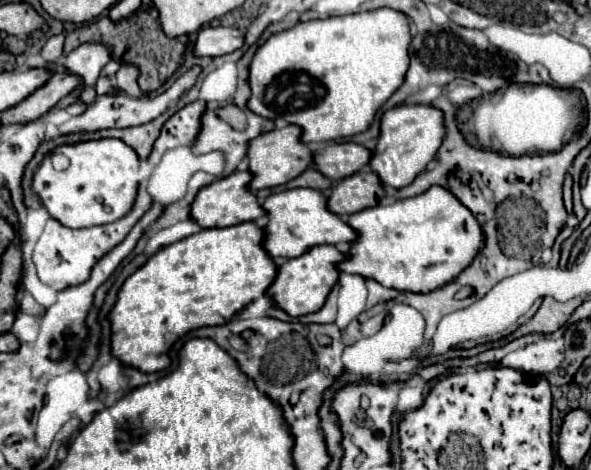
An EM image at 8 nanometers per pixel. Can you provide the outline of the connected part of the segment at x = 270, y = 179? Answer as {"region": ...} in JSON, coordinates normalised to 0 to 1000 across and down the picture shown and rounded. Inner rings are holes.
{"region":[[[482,268],[482,272],[465,272],[455,281],[438,285],[435,294],[421,298],[418,311],[418,340],[421,340],[421,404],[442,404],[442,400],[462,400],[475,396],[496,379],[503,379],[519,353],[526,353],[526,323],[519,311],[506,302],[509,272],[503,268]]]}

